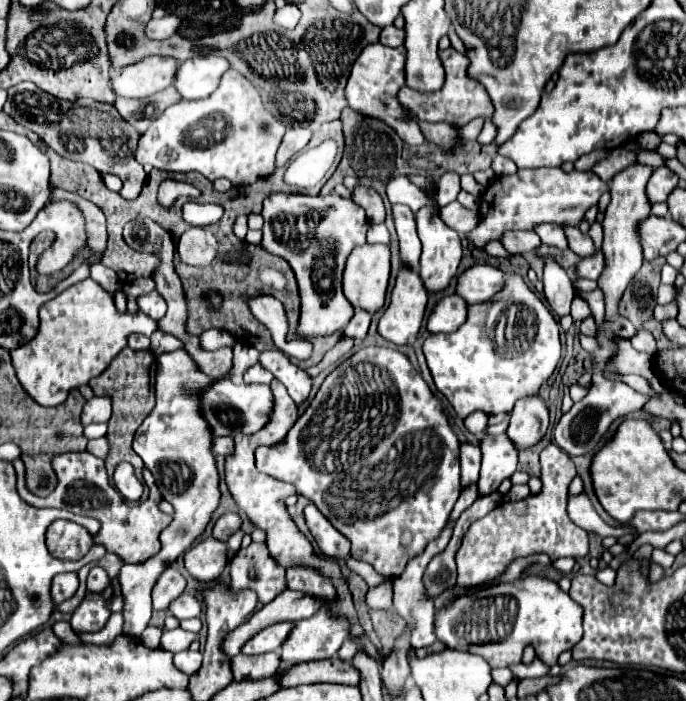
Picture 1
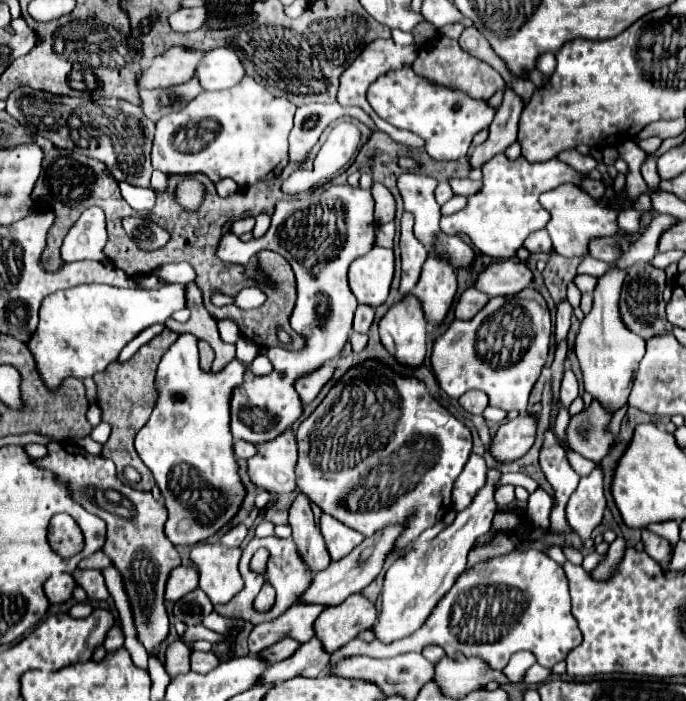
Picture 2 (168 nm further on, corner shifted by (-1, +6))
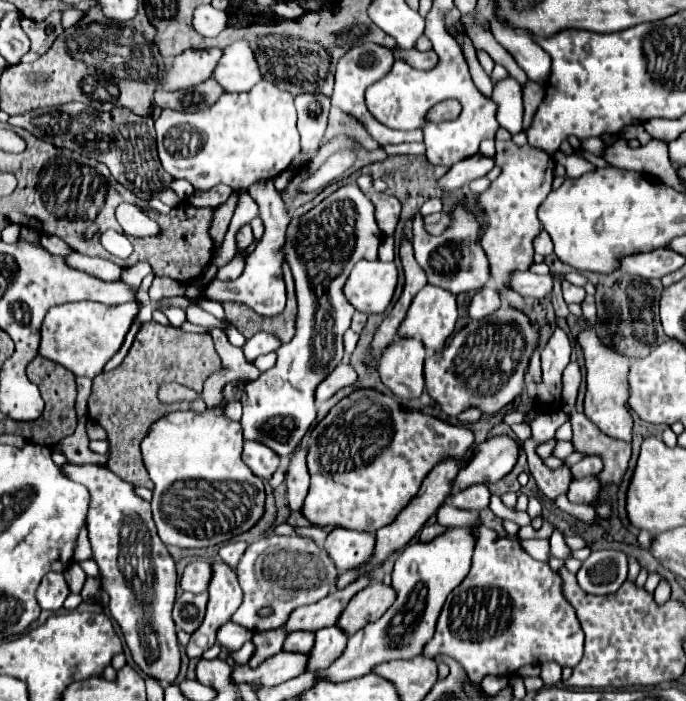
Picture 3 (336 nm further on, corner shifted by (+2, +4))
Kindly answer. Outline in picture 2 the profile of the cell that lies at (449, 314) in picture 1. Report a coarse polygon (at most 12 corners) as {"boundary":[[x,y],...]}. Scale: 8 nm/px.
{"boundary":[[477,288],[461,294],[455,316],[473,318],[489,296]]}

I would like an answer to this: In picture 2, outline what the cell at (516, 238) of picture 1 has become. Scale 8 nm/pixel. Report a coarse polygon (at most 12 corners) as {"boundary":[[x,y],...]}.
{"boundary":[[547,230],[533,232],[525,240],[529,252],[551,252]]}

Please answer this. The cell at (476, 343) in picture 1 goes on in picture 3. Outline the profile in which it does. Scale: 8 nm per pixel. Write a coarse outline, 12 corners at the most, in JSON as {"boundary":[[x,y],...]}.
{"boundary":[[512,306],[424,362],[448,416],[522,396],[540,324]]}

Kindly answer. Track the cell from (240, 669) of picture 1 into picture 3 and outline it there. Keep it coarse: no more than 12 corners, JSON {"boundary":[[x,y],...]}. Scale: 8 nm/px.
{"boundary":[[292,632],[282,650],[306,654],[314,644],[312,632]]}

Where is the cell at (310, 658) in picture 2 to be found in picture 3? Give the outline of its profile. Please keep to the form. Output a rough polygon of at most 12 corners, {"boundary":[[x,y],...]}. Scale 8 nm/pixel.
{"boundary":[[336,626],[318,630],[310,672],[342,654],[348,636]]}

